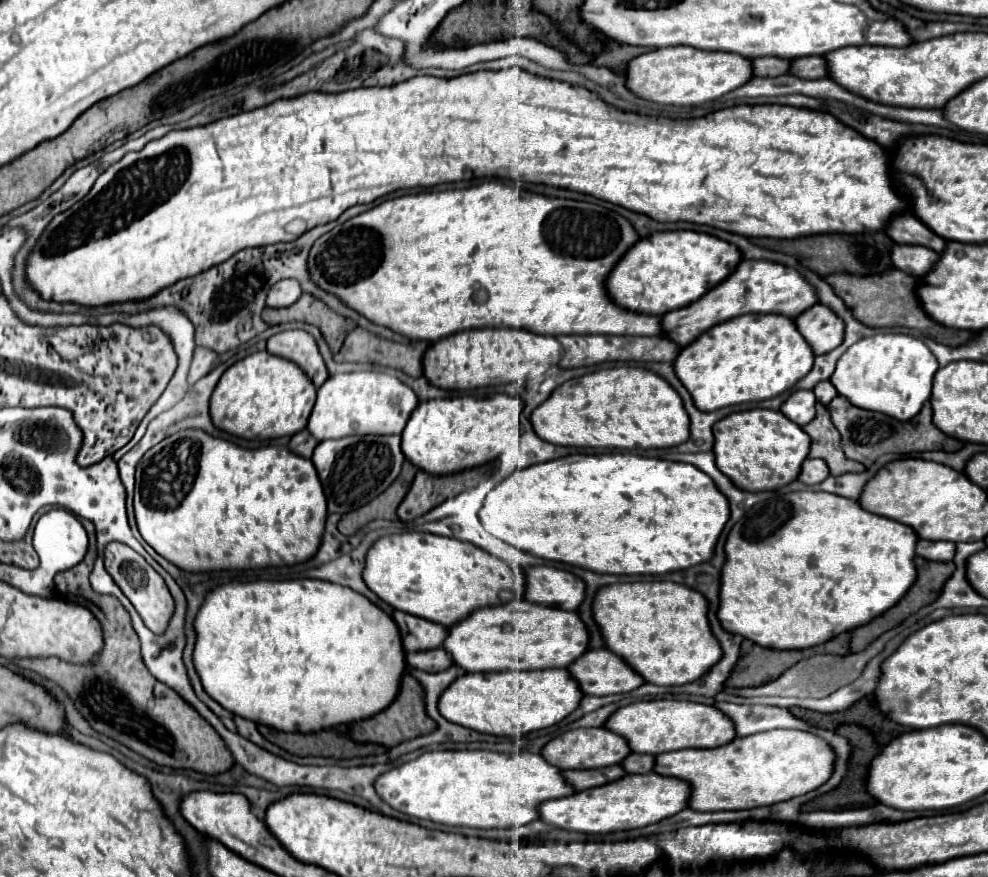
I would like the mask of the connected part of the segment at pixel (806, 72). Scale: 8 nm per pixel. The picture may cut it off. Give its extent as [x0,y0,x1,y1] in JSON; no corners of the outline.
[788,56,826,78]

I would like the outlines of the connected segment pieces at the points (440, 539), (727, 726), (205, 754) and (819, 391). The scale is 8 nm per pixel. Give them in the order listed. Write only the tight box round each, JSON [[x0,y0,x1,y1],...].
[[362,532,524,628],[604,700,736,756],[10,534,234,774],[814,380,838,406]]

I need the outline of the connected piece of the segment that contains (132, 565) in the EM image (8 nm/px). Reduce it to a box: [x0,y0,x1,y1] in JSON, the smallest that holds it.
[104,542,174,634]

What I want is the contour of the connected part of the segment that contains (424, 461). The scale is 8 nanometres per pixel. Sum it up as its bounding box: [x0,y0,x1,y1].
[402,394,530,474]

